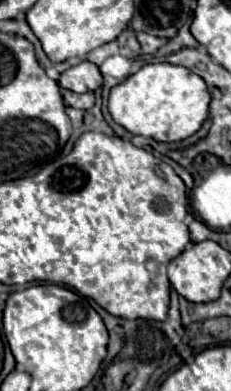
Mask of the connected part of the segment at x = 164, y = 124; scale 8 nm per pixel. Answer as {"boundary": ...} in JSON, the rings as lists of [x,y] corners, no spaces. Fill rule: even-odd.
{"boundary":[[[145,64],[139,72],[111,88],[109,114],[131,134],[157,142],[179,142],[193,136],[209,116],[211,96],[203,78],[183,66]]]}

